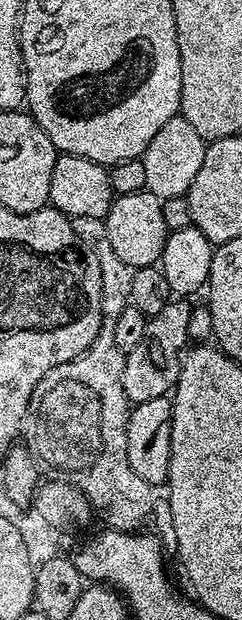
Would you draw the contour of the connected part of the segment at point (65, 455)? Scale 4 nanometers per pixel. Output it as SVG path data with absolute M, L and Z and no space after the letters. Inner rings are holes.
M73 217L71 222L78 239L82 239L82 243L87 245L98 259L102 279L100 296L102 323L92 348L85 351L81 357L75 357L70 363L54 367L46 371L46 375L42 375L26 407L22 443L47 472L48 469L52 472L49 474L55 475L61 481L68 481L85 494L93 507L95 516L101 517L107 528L136 531L143 526L140 524L144 520L145 523L153 516L154 489L146 483L146 479L142 479L142 475L134 471L134 467L130 467L130 459L126 451L126 427L130 402L122 387L122 371L126 355L121 349L117 349L114 343L114 323L118 323L118 315L122 315L122 311L126 311L126 307L130 304L130 279L133 269L126 263L122 263L118 255L114 255L114 247L110 247L110 239L106 235L106 227L101 218Z

